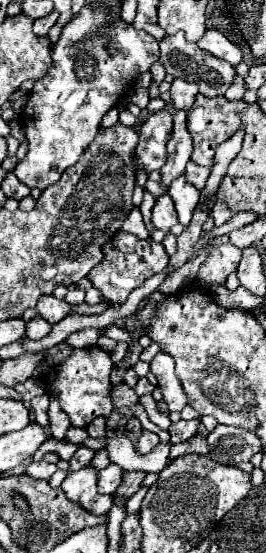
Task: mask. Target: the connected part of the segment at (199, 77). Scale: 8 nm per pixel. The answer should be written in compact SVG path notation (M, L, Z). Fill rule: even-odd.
M177 32L173 36L165 36L161 42L159 42L159 48L161 48L161 56L159 56L159 62L165 66L167 74L171 74L173 78L183 78L187 82L195 82L199 86L199 92L203 96L223 96L225 90L231 86L233 82L233 76L235 76L235 68L207 52L203 52L197 44L191 44L185 40L183 32Z

